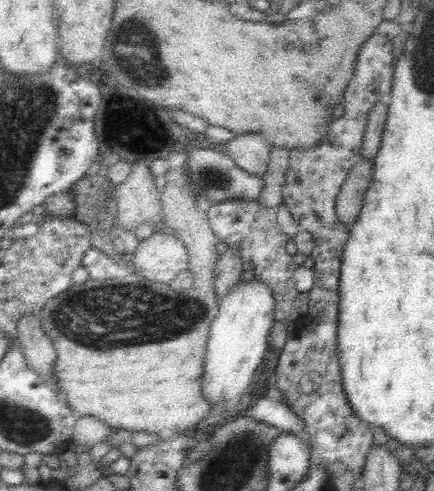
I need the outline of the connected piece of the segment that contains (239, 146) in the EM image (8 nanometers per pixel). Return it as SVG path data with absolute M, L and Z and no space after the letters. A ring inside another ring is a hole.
M260 133L234 135L224 144L226 153L246 172L262 176L269 163L270 146Z

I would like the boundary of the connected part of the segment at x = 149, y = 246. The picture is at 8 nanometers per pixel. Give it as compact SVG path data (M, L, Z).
M155 229L149 238L139 242L132 265L139 276L169 286L178 274L189 271L189 255L173 232Z

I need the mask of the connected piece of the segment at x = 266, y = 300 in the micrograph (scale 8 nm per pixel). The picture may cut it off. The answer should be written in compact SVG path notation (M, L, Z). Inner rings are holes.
M240 278L231 292L219 302L219 312L212 320L207 338L201 393L211 404L222 404L226 408L224 418L247 405L242 400L242 394L248 389L256 370L261 367L262 358L271 352L269 334L274 322L275 302L272 290L268 289L268 285L256 281L256 278L248 282L242 282Z

